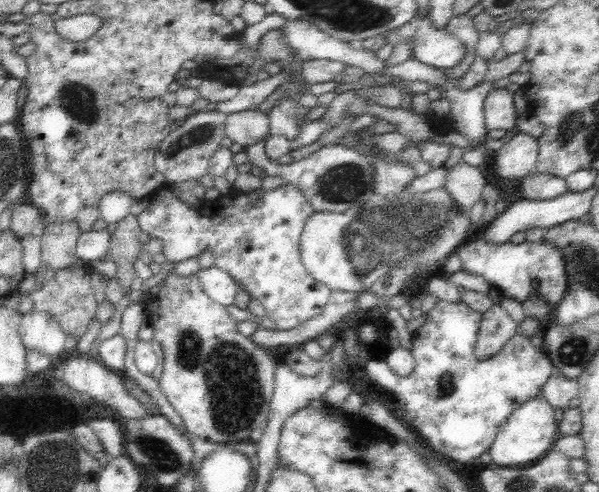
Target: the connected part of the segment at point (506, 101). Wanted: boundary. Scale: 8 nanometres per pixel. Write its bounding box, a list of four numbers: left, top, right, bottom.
[484,88,515,135]

